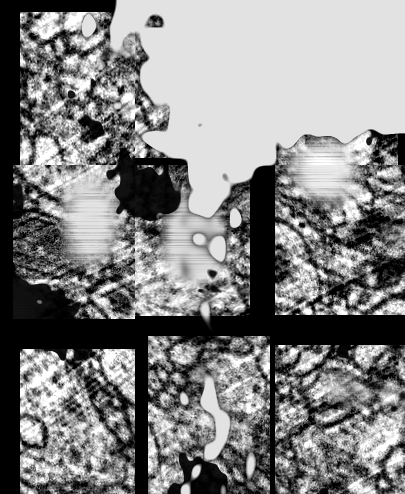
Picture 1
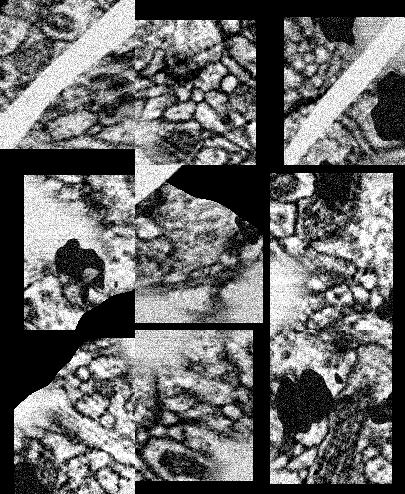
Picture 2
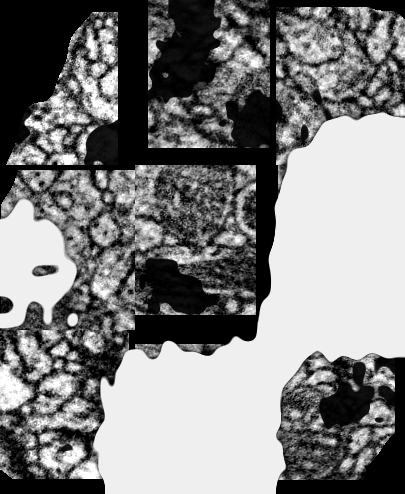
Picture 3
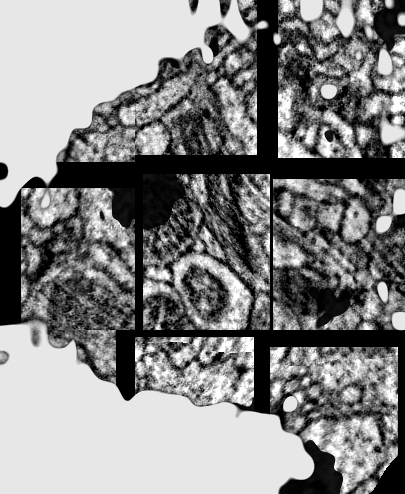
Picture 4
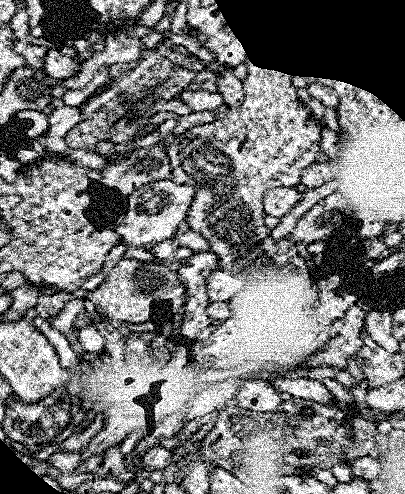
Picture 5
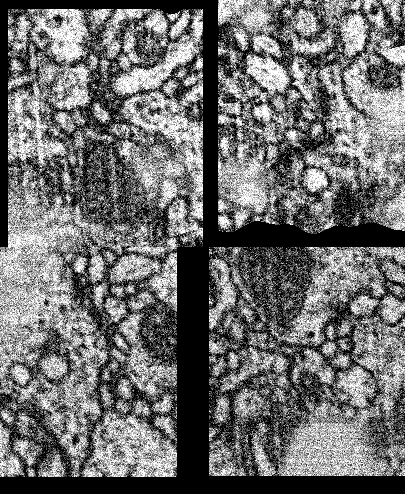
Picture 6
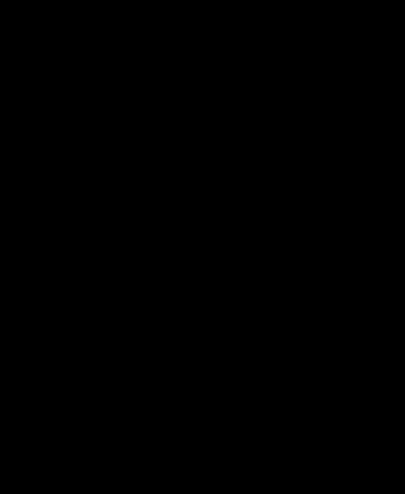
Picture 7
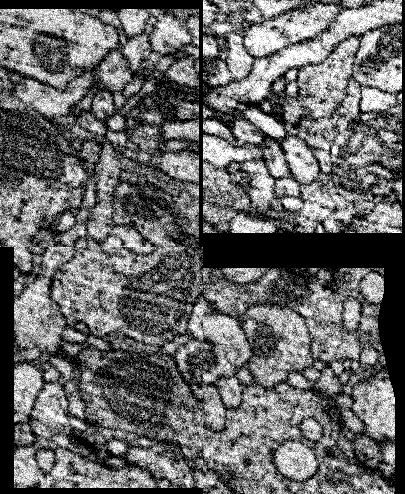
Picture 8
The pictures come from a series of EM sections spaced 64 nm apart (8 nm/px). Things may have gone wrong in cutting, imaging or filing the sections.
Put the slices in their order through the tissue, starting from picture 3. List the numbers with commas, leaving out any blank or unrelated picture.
3, 4, 8, 6, 1, 5, 2

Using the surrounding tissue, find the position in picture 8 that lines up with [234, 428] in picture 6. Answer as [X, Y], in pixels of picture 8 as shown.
[183, 133]

